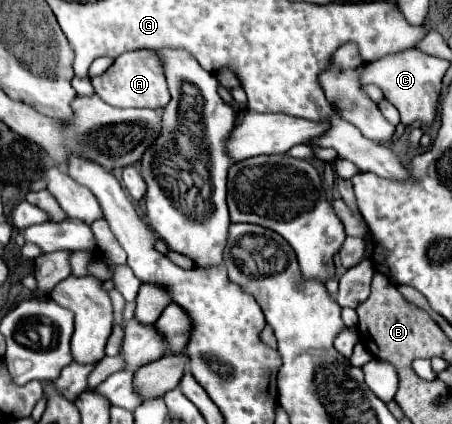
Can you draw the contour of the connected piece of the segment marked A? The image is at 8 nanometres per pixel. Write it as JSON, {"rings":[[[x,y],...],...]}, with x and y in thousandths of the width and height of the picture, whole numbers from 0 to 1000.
{"rings":[[[332,116],[279,120],[274,130],[257,134],[252,149],[217,182],[199,186],[208,200],[212,224],[221,224],[239,248],[252,252],[327,252],[327,257],[358,257],[376,238],[372,196],[363,182],[363,153]]]}

